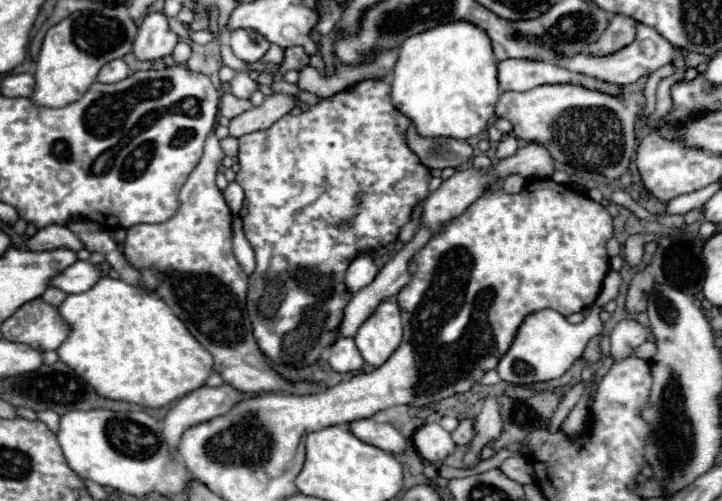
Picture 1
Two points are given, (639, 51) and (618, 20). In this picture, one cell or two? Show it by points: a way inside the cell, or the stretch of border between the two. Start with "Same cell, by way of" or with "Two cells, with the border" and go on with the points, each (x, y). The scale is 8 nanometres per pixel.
Two cells, with the border (588, 52), (590, 56), (595, 57), (609, 56), (611, 53), (624, 49), (627, 45), (632, 45), (637, 36), (638, 24)

